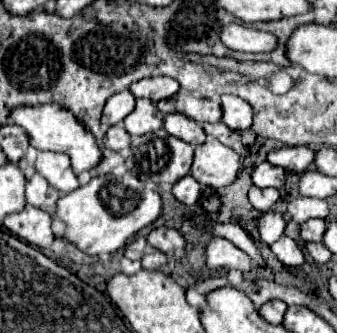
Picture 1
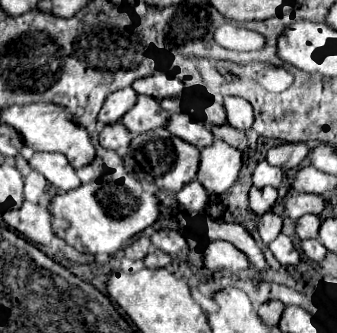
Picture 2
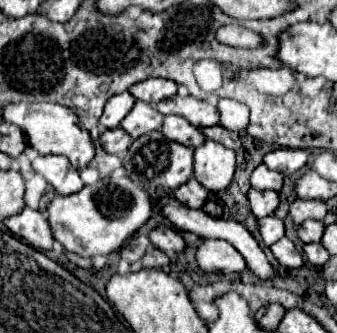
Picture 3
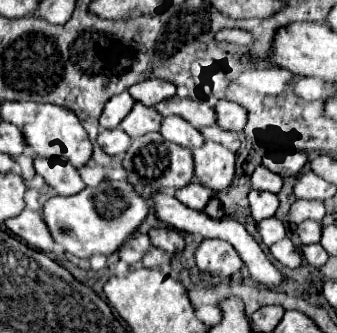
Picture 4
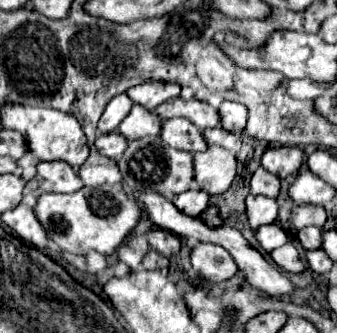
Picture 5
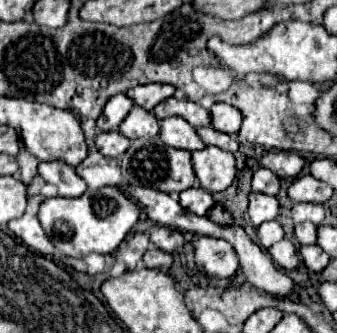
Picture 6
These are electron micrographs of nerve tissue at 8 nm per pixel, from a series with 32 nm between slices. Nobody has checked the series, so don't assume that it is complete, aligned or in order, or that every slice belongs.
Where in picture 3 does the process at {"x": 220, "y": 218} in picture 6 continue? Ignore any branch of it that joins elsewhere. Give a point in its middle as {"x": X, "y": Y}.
{"x": 214, "y": 208}

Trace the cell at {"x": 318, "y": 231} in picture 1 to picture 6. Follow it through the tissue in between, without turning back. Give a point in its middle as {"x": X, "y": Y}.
{"x": 306, "y": 233}

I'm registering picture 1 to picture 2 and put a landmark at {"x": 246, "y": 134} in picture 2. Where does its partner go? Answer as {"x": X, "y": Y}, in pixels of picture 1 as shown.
{"x": 241, "y": 135}

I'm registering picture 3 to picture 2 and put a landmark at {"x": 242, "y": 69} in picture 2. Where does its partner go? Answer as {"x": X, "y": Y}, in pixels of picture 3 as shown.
{"x": 244, "y": 69}

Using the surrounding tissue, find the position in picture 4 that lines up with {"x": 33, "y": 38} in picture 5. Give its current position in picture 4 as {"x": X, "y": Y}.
{"x": 35, "y": 46}

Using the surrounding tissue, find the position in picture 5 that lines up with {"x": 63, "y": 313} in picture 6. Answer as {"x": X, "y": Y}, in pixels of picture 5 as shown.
{"x": 61, "y": 312}

